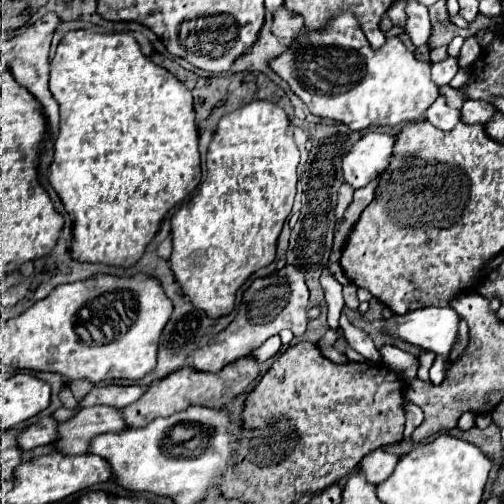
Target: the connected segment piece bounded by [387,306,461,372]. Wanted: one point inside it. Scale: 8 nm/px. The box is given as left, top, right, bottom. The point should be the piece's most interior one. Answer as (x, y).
(436, 329)

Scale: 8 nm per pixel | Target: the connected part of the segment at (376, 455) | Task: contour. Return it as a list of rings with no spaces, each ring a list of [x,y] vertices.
[[[377,448],[377,450],[369,452],[361,460],[361,472],[367,476],[369,482],[381,484],[381,482],[385,482],[393,474],[397,462],[399,462],[399,456],[397,454],[385,452],[383,448]]]

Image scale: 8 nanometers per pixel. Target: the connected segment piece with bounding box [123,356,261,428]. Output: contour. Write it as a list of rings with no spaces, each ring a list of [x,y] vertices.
[[[253,356],[239,358],[237,362],[231,362],[229,366],[225,366],[225,370],[221,370],[217,374],[205,374],[201,370],[193,370],[191,366],[183,366],[181,370],[165,376],[161,382],[151,384],[143,398],[133,402],[133,406],[127,406],[123,410],[125,422],[133,428],[147,426],[157,416],[171,416],[171,414],[187,410],[189,406],[195,406],[195,404],[209,406],[209,408],[225,408],[231,400],[235,400],[239,394],[243,394],[247,390],[247,386],[259,376],[259,372],[261,372],[261,364]]]

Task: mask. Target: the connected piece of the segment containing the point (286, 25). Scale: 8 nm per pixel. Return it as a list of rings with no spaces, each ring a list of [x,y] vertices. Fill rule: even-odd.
[[[279,8],[277,12],[273,12],[273,16],[273,34],[285,44],[295,42],[295,38],[299,38],[299,34],[303,32],[301,16],[291,14],[287,8]]]

